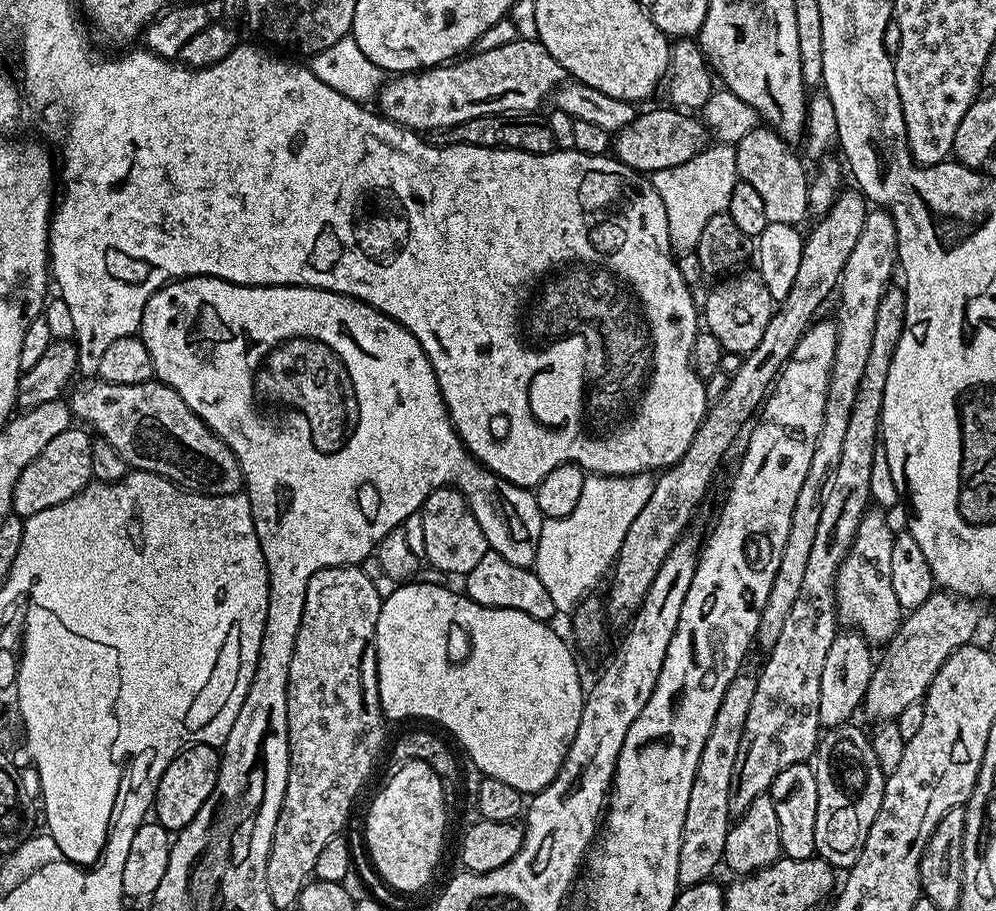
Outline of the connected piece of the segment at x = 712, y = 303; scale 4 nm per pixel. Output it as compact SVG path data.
M744 270L721 279L720 284L705 300L702 300L702 324L707 331L722 342L725 353L746 354L758 346L774 311L774 301L766 282L756 270Z

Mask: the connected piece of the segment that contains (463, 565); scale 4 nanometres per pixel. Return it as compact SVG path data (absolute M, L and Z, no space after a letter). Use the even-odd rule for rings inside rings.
M449 486L434 490L420 508L419 520L420 536L424 539L423 559L428 559L440 572L453 572L457 578L463 578L478 566L482 554L490 550L486 534L482 534L482 526L478 526L478 518L474 518L466 498L457 488Z

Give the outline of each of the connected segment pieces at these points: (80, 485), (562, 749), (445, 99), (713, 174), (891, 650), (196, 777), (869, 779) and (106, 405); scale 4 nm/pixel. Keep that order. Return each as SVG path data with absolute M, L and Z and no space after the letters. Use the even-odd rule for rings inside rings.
M83 427L62 430L62 434L50 441L50 446L46 446L46 450L42 450L42 454L38 454L22 474L18 474L12 495L13 513L21 518L33 516L74 498L88 487L92 480L92 441L93 437Z
M404 582L392 593L383 597L378 614L376 627L376 669L378 670L378 694L380 695L380 708L385 717L392 720L408 720L417 716L420 720L433 720L441 724L453 741L464 747L466 755L472 759L474 767L480 774L490 778L498 778L498 782L507 782L514 786L514 790L525 794L541 792L558 774L566 754L570 750L570 742L574 742L574 734L578 730L578 722L582 718L582 706L586 695L585 685L580 685L580 668L568 649L568 644L555 632L551 623L530 618L530 614L522 614L522 610L509 608L487 608L474 602L463 591L455 592L452 588L443 588L440 584L416 584L417 582Z
M517 38L514 42L506 42L506 46L498 46L495 50L485 52L473 51L443 66L393 75L378 93L378 105L380 104L379 111L387 120L393 120L404 128L411 128L417 134L429 134L435 128L443 130L479 116L498 116L505 112L536 112L539 104L547 96L549 99L565 80L563 66L548 53L546 46L542 46L539 40Z
M713 143L690 158L690 162L682 162L682 166L674 166L670 170L653 172L650 179L652 188L658 190L658 198L662 198L662 206L666 206L668 237L673 249L680 254L693 251L698 246L698 238L702 238L706 222L710 222L714 214L728 210L730 193L738 179L736 149L731 144Z
M937 590L922 606L911 609L901 619L899 630L887 641L884 657L875 661L862 712L873 722L892 722L906 706L921 703L930 682L934 682L934 674L938 674L949 654L975 637L972 635L980 624L980 608L976 604L979 603L967 596Z
M190 744L175 753L171 762L164 767L155 794L154 820L169 834L181 832L198 814L198 810L202 810L206 798L210 798L218 782L220 758L221 753L208 744Z
M856 722L839 724L827 729L816 746L814 767L818 778L818 819L814 822L816 855L837 870L850 869L862 854L866 834L870 834L870 826L874 826L874 818L882 806L884 797L886 777L879 769L878 758L872 749L869 733L864 733Z
M99 378L80 383L84 384L77 383L71 389L73 417L81 425L92 424L91 431L114 446L114 450L118 450L120 457L128 463L129 469L165 476L189 492L200 492L204 496L229 496L243 489L244 475L232 448L210 431L206 422L202 422L202 418L194 414L190 406L186 406L184 399L169 384L162 384L155 378L137 384L108 384Z

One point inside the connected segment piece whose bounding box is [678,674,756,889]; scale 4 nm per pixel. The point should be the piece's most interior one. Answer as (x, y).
(708, 815)

